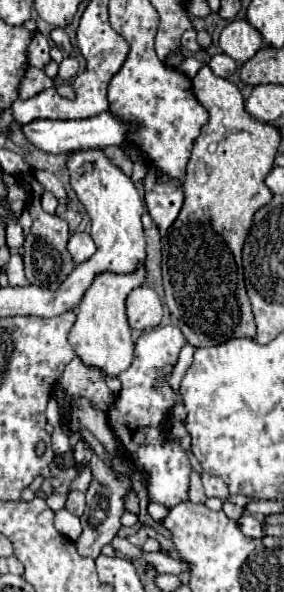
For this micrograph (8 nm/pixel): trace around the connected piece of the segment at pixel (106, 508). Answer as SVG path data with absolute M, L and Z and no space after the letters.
M96 453L90 459L90 471L92 471L92 483L86 491L86 501L88 501L88 509L84 511L82 519L82 535L76 539L76 547L78 553L84 557L92 557L96 559L100 555L102 545L112 543L116 531L120 529L120 517L126 513L124 509L124 499L130 491L130 477L124 473L118 473L112 469L112 465L104 459L100 459Z

